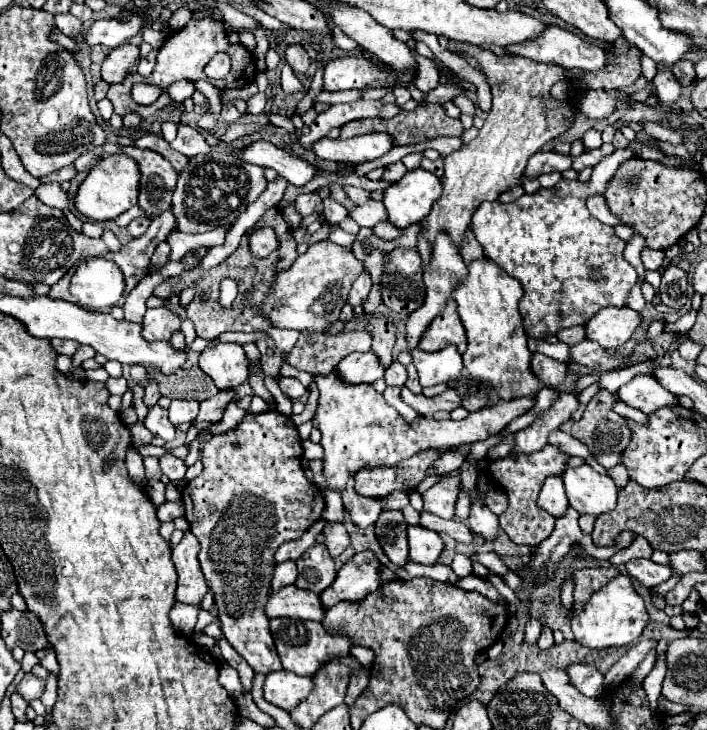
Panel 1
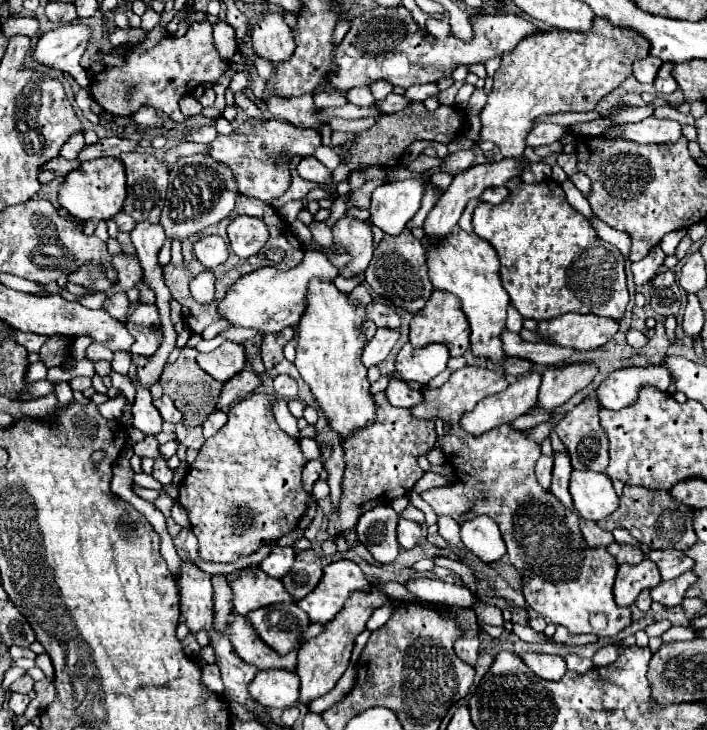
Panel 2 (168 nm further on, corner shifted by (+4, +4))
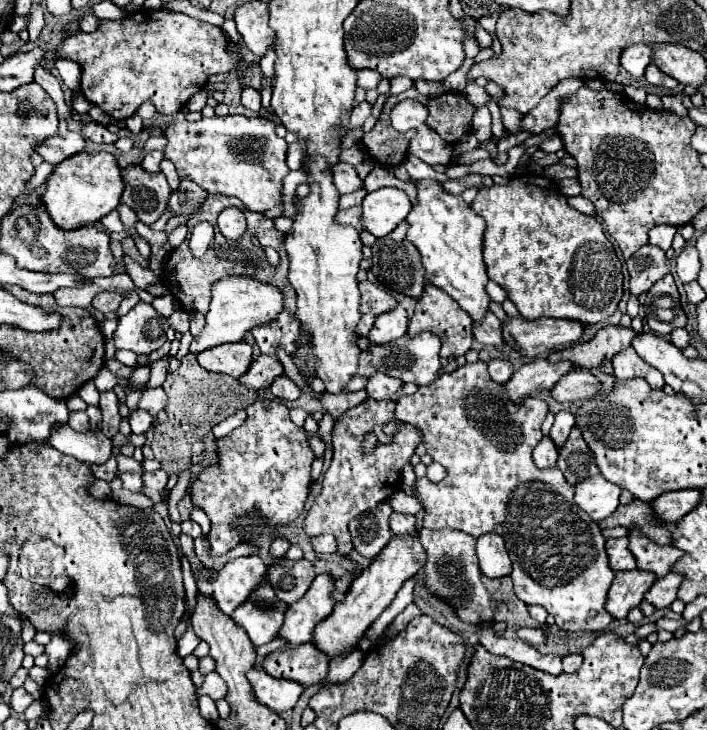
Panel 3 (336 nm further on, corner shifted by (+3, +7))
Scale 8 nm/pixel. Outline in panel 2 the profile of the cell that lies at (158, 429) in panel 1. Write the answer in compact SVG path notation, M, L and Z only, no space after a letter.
M134 365L130 367L130 377L136 385L136 401L134 401L134 407L132 407L132 415L134 415L134 427L144 431L146 435L158 435L162 431L162 419L160 419L160 413L158 409L154 407L152 403L152 395L148 389L144 389L138 379L136 379L136 371L134 371Z

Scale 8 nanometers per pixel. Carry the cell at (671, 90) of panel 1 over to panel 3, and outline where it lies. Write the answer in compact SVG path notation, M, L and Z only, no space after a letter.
M627 44L621 52L621 66L635 78L643 78L645 66L651 62L649 46L645 44Z

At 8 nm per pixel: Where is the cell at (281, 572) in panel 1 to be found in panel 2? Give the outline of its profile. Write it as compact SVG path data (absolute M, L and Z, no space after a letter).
M276 547L262 563L260 563L260 569L270 575L270 577L276 577L276 579L282 579L294 565L294 555L296 551L292 547Z

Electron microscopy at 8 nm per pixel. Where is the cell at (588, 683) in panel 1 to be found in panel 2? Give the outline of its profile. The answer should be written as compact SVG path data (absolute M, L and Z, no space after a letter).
M568 655L566 657L566 665L568 665L570 671L574 671L578 675L584 675L594 667L590 659L584 659L584 657L578 657L578 655Z

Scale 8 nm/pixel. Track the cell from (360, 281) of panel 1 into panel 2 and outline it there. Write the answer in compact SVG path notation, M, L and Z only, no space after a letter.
M344 215L334 225L332 233L334 233L334 243L338 247L344 247L346 253L352 257L352 261L342 267L342 277L356 279L356 275L368 269L368 263L372 261L372 253L374 253L372 231L368 223Z

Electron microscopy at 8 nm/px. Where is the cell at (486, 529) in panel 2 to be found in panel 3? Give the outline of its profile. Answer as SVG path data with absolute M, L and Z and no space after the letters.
M483 534L477 538L477 556L481 572L487 578L503 578L511 574L511 560L499 534Z

